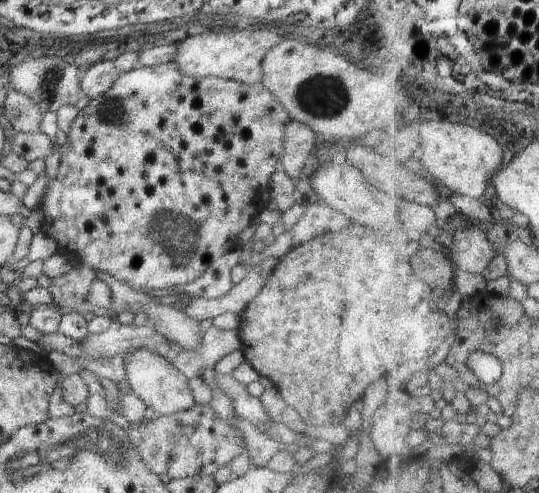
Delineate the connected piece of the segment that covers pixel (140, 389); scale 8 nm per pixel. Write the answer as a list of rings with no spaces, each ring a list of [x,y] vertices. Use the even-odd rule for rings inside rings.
[[[140,349],[125,357],[125,364],[126,380],[131,391],[158,417],[189,411],[196,406],[196,399],[188,386],[189,380],[165,358]]]

